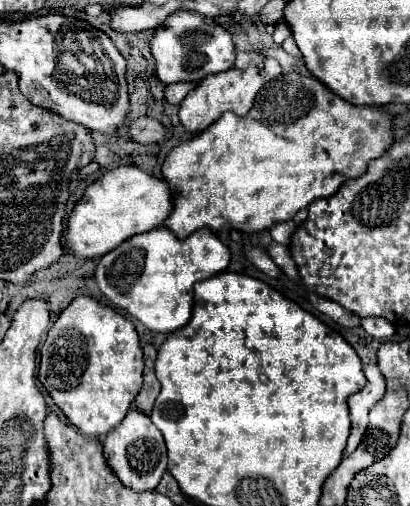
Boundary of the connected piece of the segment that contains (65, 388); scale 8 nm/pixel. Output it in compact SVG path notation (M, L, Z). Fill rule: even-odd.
M77 296L47 338L57 340L41 350L39 382L81 434L105 436L125 418L143 384L143 352L133 322L89 296ZM67 334L79 334L81 340L73 342Z

